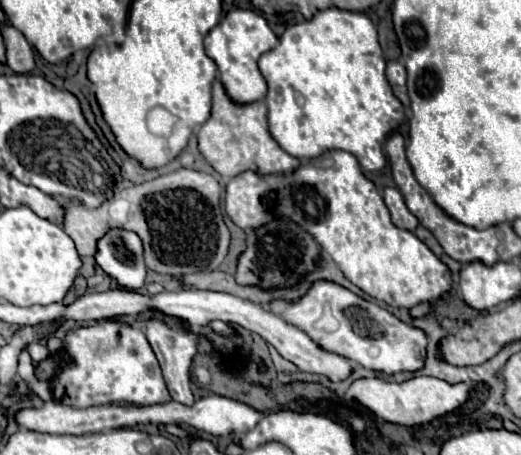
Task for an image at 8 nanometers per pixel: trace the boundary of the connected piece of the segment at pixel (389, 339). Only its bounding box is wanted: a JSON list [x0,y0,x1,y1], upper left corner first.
[270,281,426,373]

